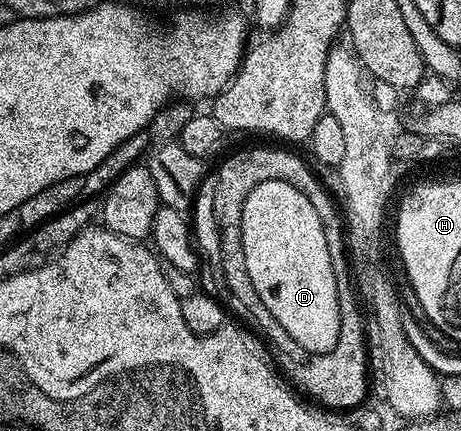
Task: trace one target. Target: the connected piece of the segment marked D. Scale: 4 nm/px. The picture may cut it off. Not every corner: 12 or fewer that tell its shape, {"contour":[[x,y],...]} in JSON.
{"contour":[[261,182],[239,215],[261,302],[307,354],[341,310],[313,202]]}

